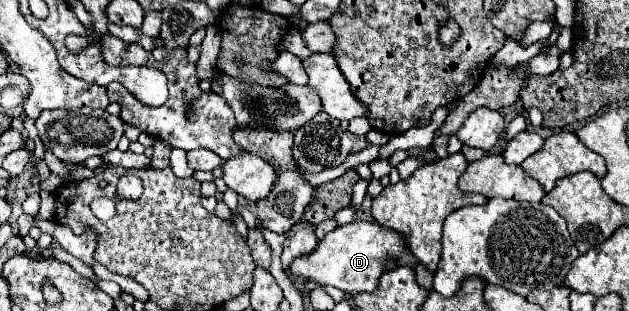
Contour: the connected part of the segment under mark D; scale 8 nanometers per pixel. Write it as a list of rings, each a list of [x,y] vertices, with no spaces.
[[[351,222],[329,232],[307,256],[293,260],[293,264],[289,266],[289,276],[299,276],[317,282],[319,286],[333,286],[345,294],[373,292],[383,274],[385,260],[395,260],[395,256],[403,250],[403,244],[403,236],[375,222]]]

